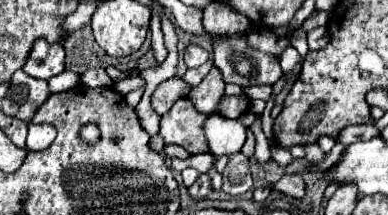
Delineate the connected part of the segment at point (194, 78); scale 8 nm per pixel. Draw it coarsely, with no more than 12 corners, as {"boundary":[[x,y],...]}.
{"boundary":[[212,61],[196,69],[188,69],[182,79],[190,87],[206,77],[212,69]]}

